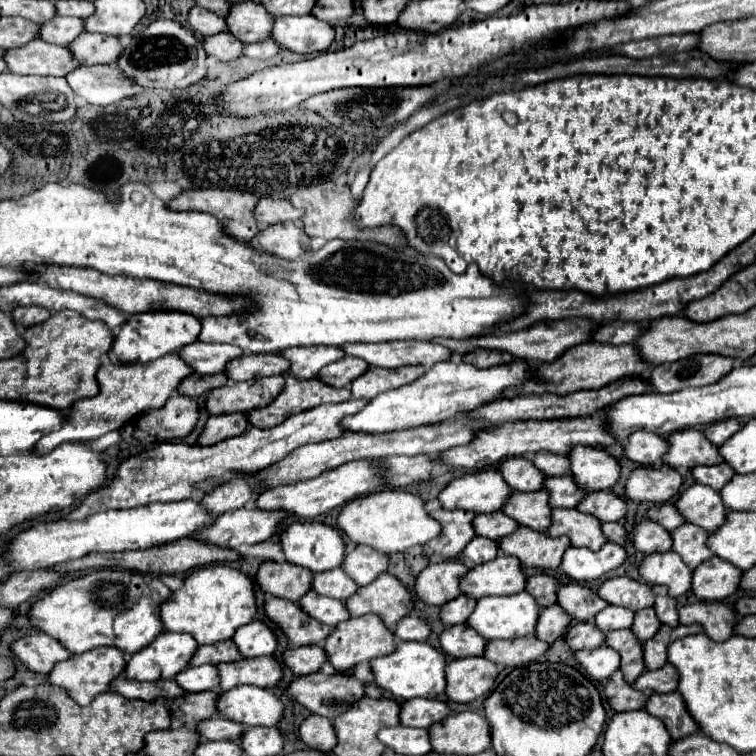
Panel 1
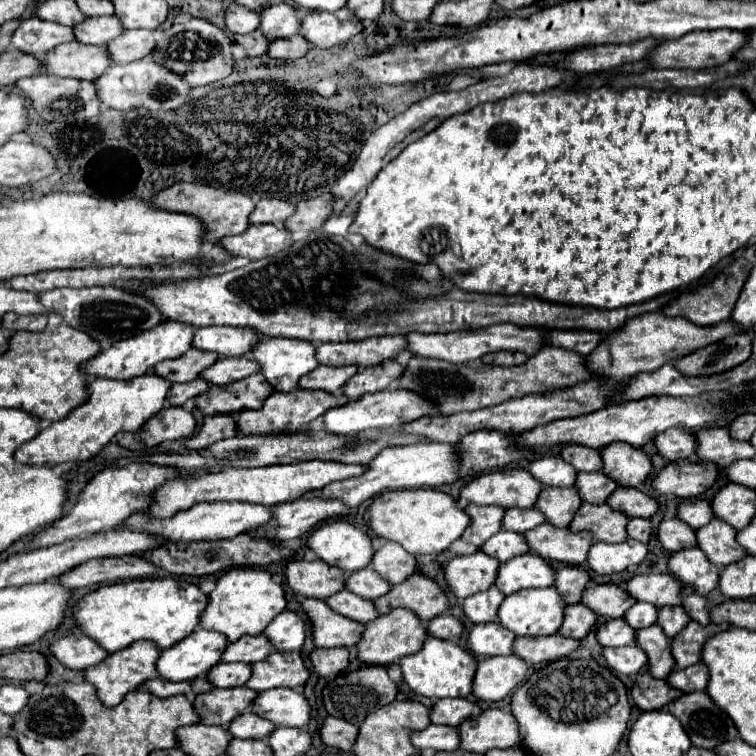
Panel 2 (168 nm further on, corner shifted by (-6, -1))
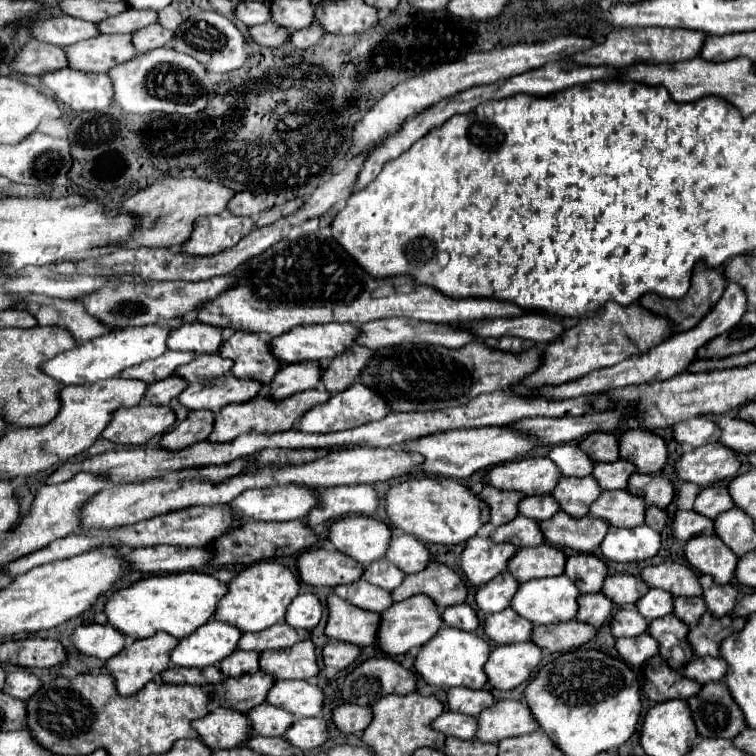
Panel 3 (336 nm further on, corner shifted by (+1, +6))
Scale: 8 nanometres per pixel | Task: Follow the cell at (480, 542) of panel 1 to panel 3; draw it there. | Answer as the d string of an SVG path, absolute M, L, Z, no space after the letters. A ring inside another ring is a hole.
M517 516L515 520L497 526L491 534L491 538L495 542L511 542L517 544L519 548L525 546L539 546L541 542L545 542L545 536L541 532L541 526L537 520L527 518L527 516Z

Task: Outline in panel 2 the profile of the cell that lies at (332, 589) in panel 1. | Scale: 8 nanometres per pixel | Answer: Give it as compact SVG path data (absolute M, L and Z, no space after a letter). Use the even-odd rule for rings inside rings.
M368 565L360 571L354 571L352 575L346 577L344 587L352 593L356 593L362 599L376 599L384 593L388 593L390 583L384 583L384 579L380 579L380 575L376 575L376 571Z

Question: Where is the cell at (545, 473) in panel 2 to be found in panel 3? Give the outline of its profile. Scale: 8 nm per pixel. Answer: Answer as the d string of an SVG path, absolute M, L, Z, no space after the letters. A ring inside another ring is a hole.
M577 444L553 446L549 458L561 468L563 476L589 476L595 468L595 460L585 454Z

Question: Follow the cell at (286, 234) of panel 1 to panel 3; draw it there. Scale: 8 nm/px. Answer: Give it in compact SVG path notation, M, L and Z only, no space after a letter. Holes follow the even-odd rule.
M217 214L197 218L191 238L181 244L177 250L189 256L211 256L219 254L225 248L237 244L255 228L251 218L241 218L233 214Z

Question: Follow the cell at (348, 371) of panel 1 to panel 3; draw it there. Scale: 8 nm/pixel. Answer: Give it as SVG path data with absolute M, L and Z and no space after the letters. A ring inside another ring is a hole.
M297 362L297 364L283 364L277 376L269 382L267 394L273 400L283 400L297 392L313 390L321 382L321 364L319 362Z

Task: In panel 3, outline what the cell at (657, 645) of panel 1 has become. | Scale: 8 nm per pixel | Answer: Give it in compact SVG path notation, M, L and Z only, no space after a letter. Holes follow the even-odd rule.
M707 612L701 618L701 622L695 628L691 628L691 632L689 632L689 642L693 644L693 654L696 657L719 656L721 640L733 632L735 632L735 628L733 628L731 616L715 618Z

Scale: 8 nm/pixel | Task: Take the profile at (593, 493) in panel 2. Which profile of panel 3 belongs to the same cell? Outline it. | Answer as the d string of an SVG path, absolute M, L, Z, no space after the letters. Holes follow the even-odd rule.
M617 460L611 464L597 464L593 470L593 476L597 476L597 482L601 482L605 490L617 490L627 486L629 476L633 472L635 472L635 466L631 462Z

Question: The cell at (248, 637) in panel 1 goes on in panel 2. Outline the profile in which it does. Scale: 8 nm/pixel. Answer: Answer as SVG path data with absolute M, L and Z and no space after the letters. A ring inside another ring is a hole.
M280 613L262 635L274 645L276 651L298 651L306 637L306 623L296 613Z

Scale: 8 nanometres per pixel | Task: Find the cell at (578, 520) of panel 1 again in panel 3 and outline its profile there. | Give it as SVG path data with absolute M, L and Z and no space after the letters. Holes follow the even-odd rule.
M609 490L601 494L601 500L593 502L591 514L595 518L609 520L615 528L635 528L645 522L647 504L641 496L635 496L627 490Z

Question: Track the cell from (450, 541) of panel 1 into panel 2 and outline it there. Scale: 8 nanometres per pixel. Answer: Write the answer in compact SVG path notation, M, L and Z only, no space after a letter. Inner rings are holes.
M468 505L464 511L470 517L470 525L462 533L462 541L468 541L476 547L480 547L486 539L490 539L494 533L500 531L500 519L504 511L500 507L480 507L480 505Z

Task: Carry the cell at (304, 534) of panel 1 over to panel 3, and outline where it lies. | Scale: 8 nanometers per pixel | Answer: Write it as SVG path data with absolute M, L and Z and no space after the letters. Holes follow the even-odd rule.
M345 516L331 524L329 540L339 552L367 566L385 556L391 542L391 528L369 516Z

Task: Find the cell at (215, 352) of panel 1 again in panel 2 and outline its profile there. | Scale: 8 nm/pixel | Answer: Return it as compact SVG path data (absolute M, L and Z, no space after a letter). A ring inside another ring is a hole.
M192 347L192 351L186 351L184 355L180 355L180 359L170 359L170 361L158 363L154 367L154 371L158 375L166 377L170 383L184 383L184 381L198 379L204 369L214 365L216 359L218 359L216 353L200 351L200 349Z

